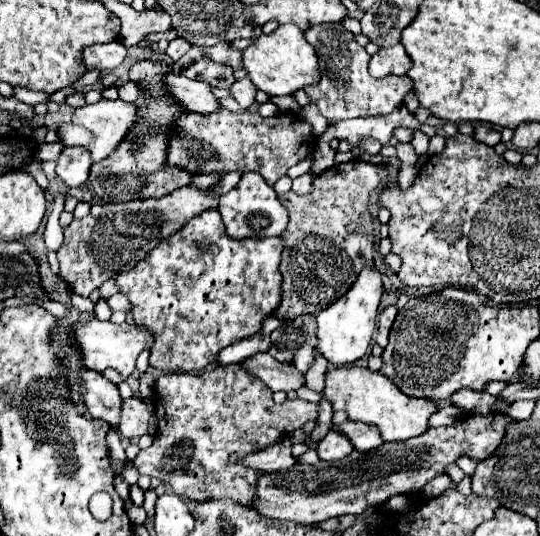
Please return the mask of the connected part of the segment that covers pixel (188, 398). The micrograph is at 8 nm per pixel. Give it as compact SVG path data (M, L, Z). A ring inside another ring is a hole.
M226 364L198 374L172 372L158 376L154 414L158 418L158 436L150 448L140 450L132 460L140 474L156 476L170 484L182 500L202 502L210 496L226 496L250 508L254 480L262 472L230 462L230 456L238 454L244 458L316 420L318 404L300 398L276 404L272 390L258 376L250 374L242 364Z

